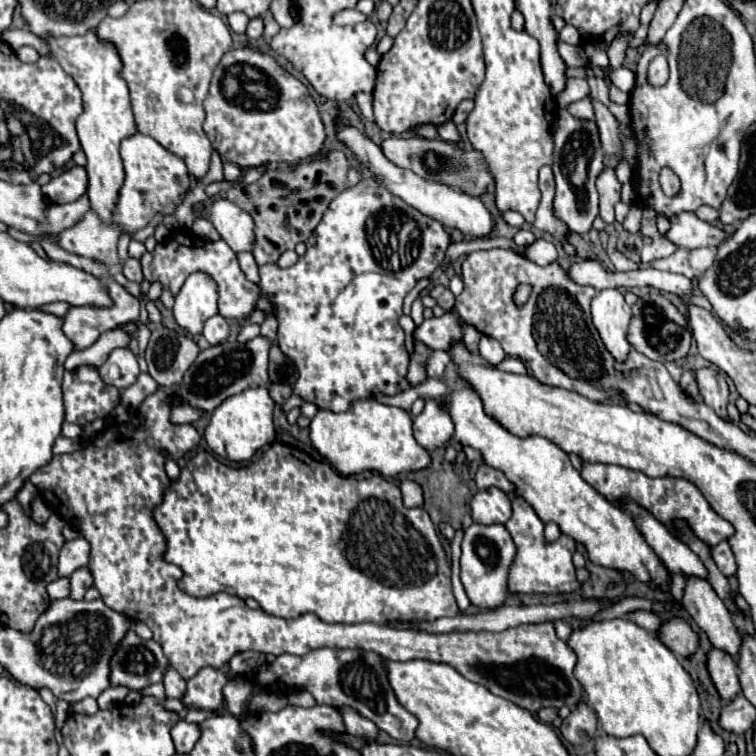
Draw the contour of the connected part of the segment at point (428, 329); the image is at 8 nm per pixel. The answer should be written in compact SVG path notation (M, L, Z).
M445 313L439 319L437 317L425 319L419 327L415 327L413 339L423 341L423 345L427 345L429 349L447 351L453 339L461 339L461 327L453 313Z

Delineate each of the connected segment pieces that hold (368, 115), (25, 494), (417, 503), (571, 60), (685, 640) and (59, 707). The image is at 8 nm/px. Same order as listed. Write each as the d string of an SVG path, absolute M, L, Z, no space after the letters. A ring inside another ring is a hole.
M357 93L355 95L355 101L359 103L359 109L363 113L365 119L373 121L373 107L371 107L371 95L369 93Z
M31 483L23 485L23 489L19 489L19 493L17 493L17 501L23 505L25 513L29 513L29 503L31 503L33 497L37 497L37 489L35 489Z
M403 479L401 481L401 493L403 493L403 505L407 505L407 507L423 507L425 505L423 489L415 481Z
M557 39L557 51L567 67L581 67L581 65L589 63L587 55L583 53L583 49L579 45L567 45L567 43Z
M673 617L661 625L663 643L679 657L689 657L697 649L697 635L687 621Z
M57 699L55 704L55 726L58 730L61 730L63 723L70 714L70 704L64 700Z

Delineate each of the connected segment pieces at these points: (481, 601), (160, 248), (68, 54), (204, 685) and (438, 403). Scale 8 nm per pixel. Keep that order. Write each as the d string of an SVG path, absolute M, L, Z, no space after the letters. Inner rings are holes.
M473 523L465 529L461 543L461 583L469 601L479 609L495 609L509 597L509 569L515 559L515 543L505 525L479 525Z
M179 229L173 231L173 235L165 241L159 243L153 251L147 251L141 257L141 265L143 265L143 277L149 283L161 283L165 289L169 289L173 295L179 293L179 289L183 287L183 281L195 273L195 271L203 271L207 273L207 277L211 277L217 283L217 295L219 295L219 315L225 319L233 319L233 321L245 321L251 311L255 309L255 303L259 299L259 287L257 283L251 283L245 273L241 271L235 253L231 251L231 247L219 239L219 241L209 241L203 237L197 237L193 231L189 229Z
M89 31L83 37L61 37L61 39L47 39L51 45L51 57L57 59L67 73L75 79L83 93L85 111L77 119L77 135L81 147L87 155L87 175L89 187L87 197L91 201L91 209L111 225L111 213L115 209L115 201L119 199L119 189L123 185L123 163L119 157L119 143L123 137L129 137L137 131L129 101L127 83L119 77L121 59L115 49L107 43L101 43L95 31Z
M227 667L223 669L201 669L193 679L187 681L187 693L183 695L183 705L189 709L213 709L217 711L223 703L223 685L227 683Z
M425 399L421 415L413 421L415 439L429 451L443 447L453 435L453 421L447 409L443 409L443 399Z

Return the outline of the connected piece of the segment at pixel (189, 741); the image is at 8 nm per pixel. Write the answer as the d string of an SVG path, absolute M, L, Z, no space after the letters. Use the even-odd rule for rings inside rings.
M179 721L173 729L171 729L171 737L173 743L177 747L177 753L189 753L195 745L195 741L199 739L199 725L197 723L187 723L187 721Z

